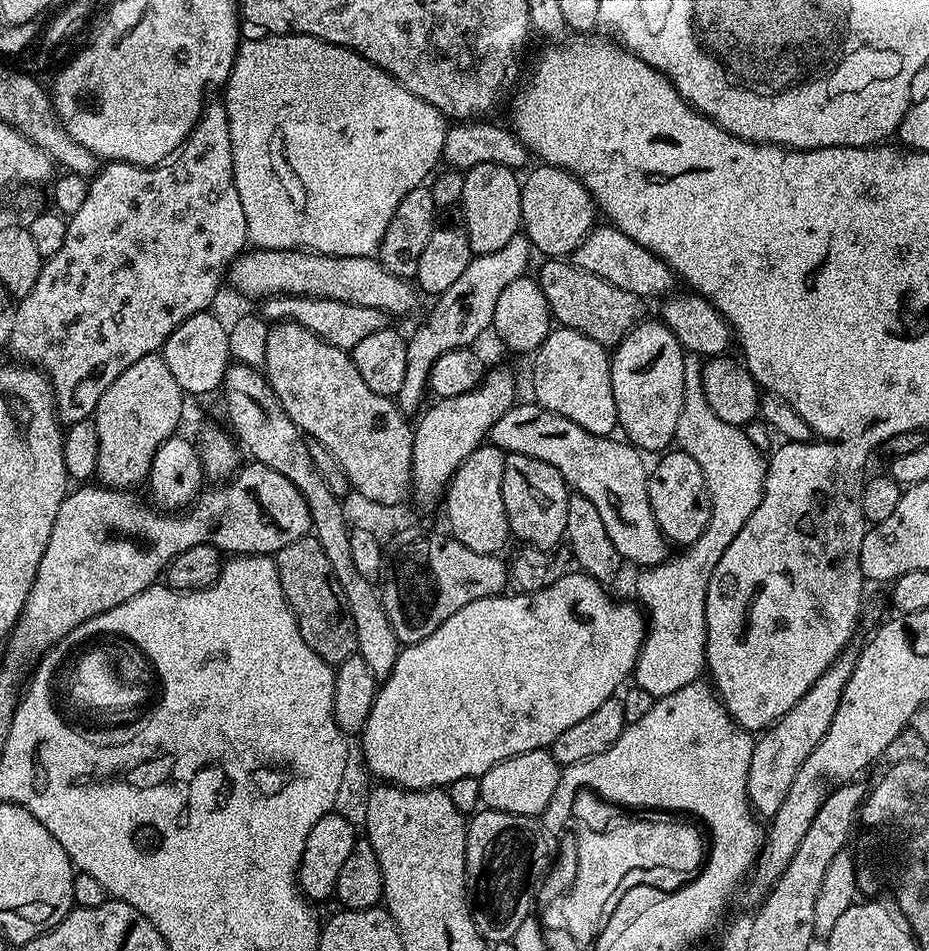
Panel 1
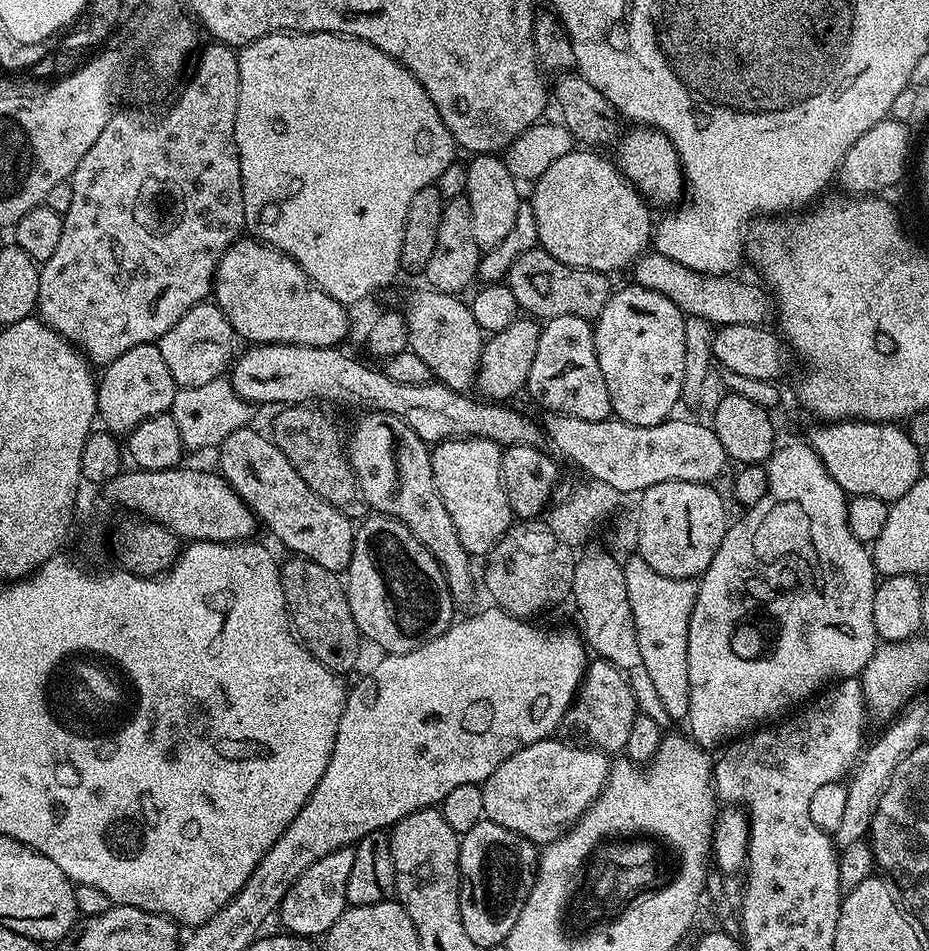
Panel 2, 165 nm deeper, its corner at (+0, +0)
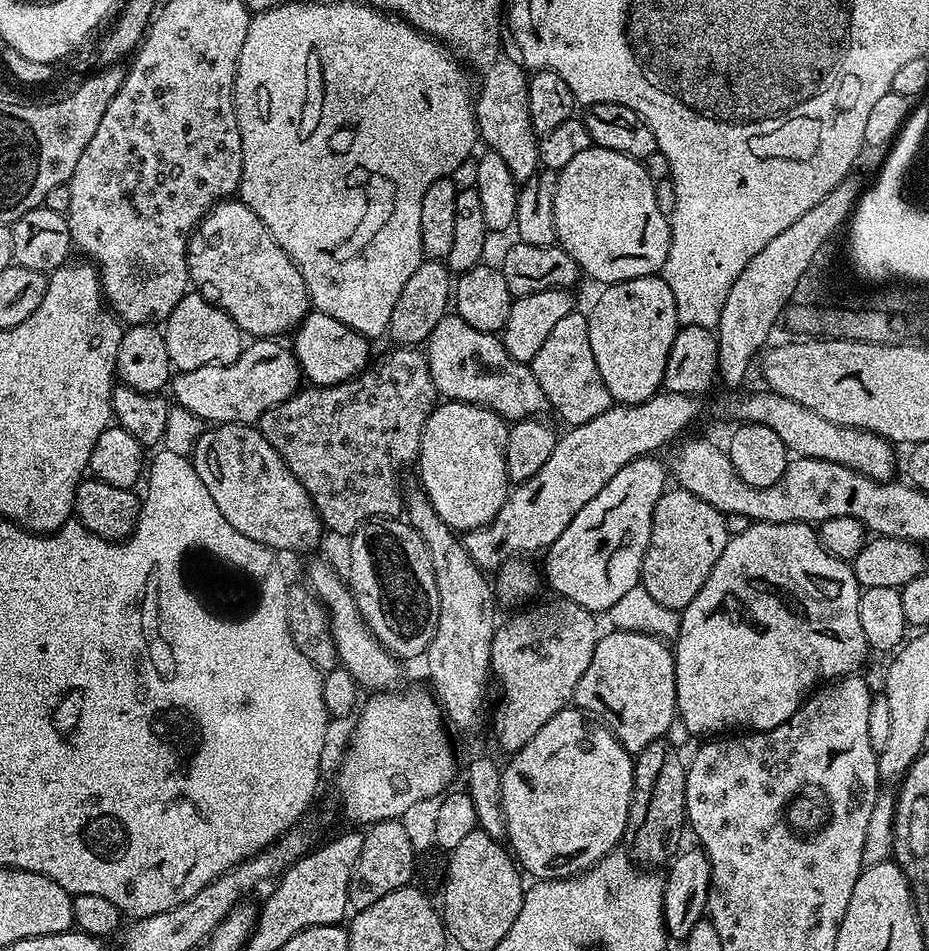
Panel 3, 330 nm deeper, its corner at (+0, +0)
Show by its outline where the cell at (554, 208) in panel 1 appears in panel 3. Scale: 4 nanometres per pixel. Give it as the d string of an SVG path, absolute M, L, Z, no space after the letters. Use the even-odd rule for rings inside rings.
M590 147L564 168L559 169L554 190L554 230L556 244L580 267L585 277L597 280L600 286L621 284L634 278L657 275L666 262L670 250L672 226L669 217L660 209L656 197L657 185L647 173L645 165L632 156L618 154L618 150Z

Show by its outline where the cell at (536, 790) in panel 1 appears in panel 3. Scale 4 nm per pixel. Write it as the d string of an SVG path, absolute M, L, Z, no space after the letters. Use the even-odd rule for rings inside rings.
M569 706L558 710L558 714L554 714L554 718L550 718L550 722L546 722L546 726L542 726L542 730L538 730L538 734L534 734L534 738L530 738L530 742L526 742L526 746L522 746L522 750L511 753L507 757L508 765L503 765L500 773L500 785L502 786L502 814L504 815L504 827L506 829L506 844L510 849L517 865L525 873L528 872L537 881L541 880L558 880L567 878L577 874L583 874L588 869L593 868L605 854L613 851L617 847L616 844L620 839L625 839L628 832L628 811L632 805L632 779L634 778L634 756L633 753L627 752L617 740L612 737L612 732L605 728L599 720L591 717L586 712L581 712L575 706Z

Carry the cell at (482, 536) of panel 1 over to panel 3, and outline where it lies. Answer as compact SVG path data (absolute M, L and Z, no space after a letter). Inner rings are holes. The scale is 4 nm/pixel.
M450 400L447 402L437 403L432 412L428 415L426 426L422 430L422 442L420 443L420 455L418 465L420 464L420 480L422 490L428 495L428 500L438 510L442 522L446 522L453 530L475 530L478 528L487 528L492 523L493 518L502 510L505 500L508 498L510 491L510 481L508 471L506 470L506 438L508 437L509 425L498 413L492 412L489 408L484 408L480 404L464 404L460 400Z

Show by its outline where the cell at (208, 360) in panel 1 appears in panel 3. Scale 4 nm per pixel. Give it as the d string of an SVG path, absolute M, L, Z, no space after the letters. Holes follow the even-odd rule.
M195 290L189 291L178 306L174 306L167 320L163 321L162 331L170 362L176 372L198 370L198 366L229 364L237 360L246 347L240 327L218 305L210 303Z

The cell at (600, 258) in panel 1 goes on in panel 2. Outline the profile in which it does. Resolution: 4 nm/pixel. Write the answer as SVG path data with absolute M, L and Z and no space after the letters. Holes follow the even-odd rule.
M649 250L632 265L630 269L631 279L646 290L654 290L658 294L662 294L666 298L670 298L670 302L674 302L674 306L678 306L685 317L700 317L708 324L713 326L742 326L743 324L767 325L769 322L768 315L773 315L774 301L767 291L759 283L743 284L737 277L732 274L723 276L707 276L705 272L695 272L686 266L682 266L678 262L674 262L670 258L666 258L662 254L658 254L655 250Z

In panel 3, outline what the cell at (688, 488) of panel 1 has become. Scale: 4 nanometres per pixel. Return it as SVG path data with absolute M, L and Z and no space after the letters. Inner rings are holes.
M676 486L664 491L658 498L658 506L654 506L654 518L650 530L650 542L642 562L640 571L640 584L650 594L650 598L661 606L682 610L690 602L694 602L694 594L702 590L706 578L710 578L710 570L714 570L714 562L722 558L722 550L726 550L728 531L724 521L725 513L719 512L710 502L702 502L694 494L690 494L685 488Z

